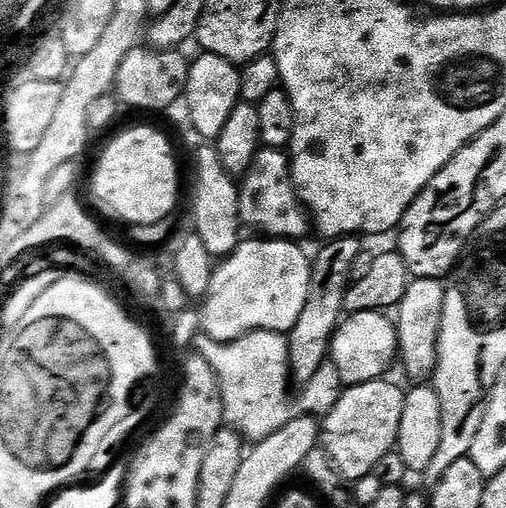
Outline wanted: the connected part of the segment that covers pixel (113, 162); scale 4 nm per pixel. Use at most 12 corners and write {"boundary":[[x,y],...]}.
{"boundary":[[130,128],[102,152],[94,196],[126,226],[167,219],[178,160]]}

